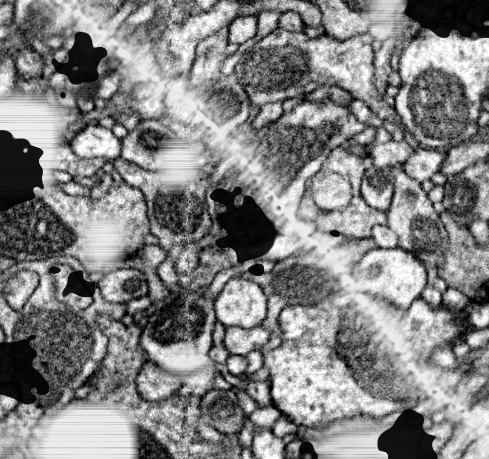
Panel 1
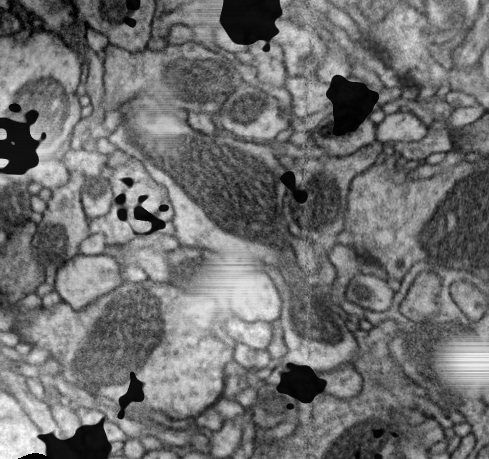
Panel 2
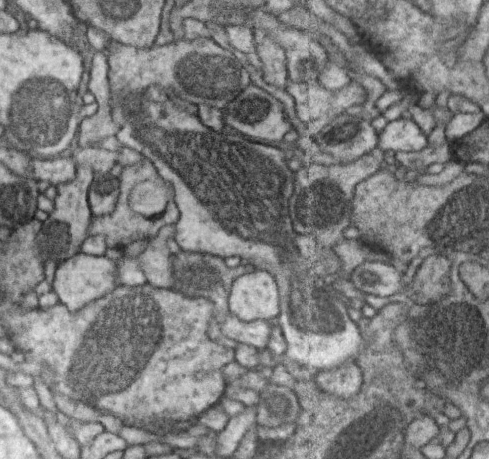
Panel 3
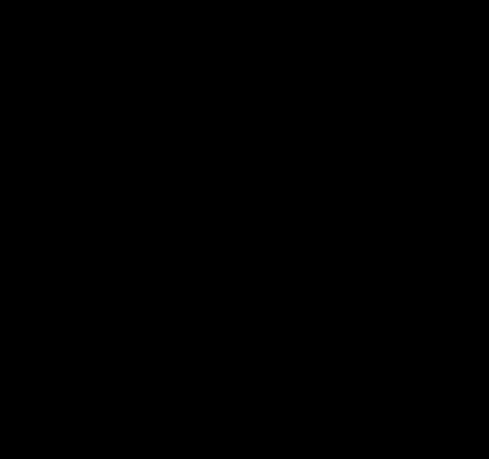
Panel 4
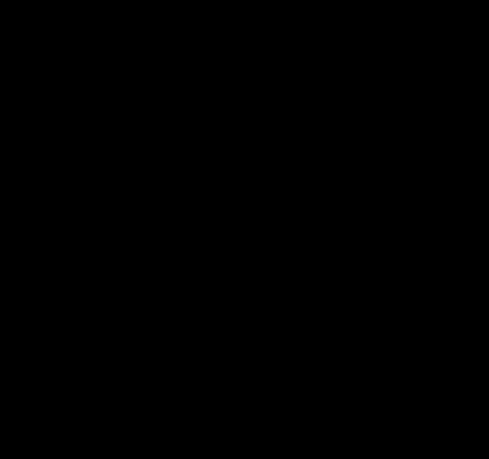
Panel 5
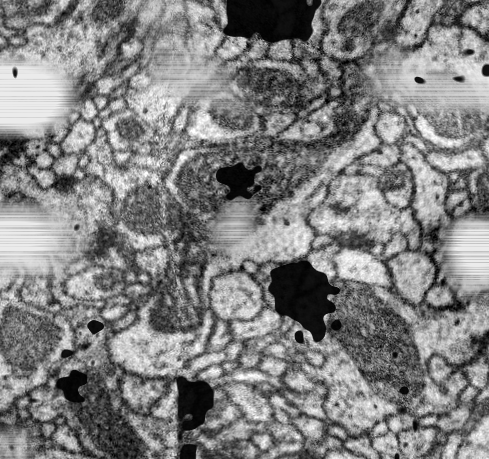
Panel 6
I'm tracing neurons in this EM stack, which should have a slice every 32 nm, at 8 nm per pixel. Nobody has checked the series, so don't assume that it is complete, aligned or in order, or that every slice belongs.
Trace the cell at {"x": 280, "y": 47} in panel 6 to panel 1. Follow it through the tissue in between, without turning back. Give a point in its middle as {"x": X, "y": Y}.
{"x": 291, "y": 21}

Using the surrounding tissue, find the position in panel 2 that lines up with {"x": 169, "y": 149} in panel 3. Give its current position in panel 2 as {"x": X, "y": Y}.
{"x": 159, "y": 152}

